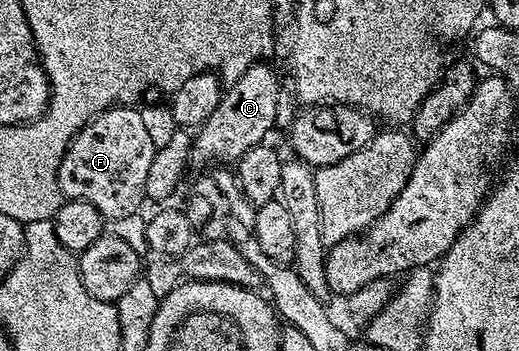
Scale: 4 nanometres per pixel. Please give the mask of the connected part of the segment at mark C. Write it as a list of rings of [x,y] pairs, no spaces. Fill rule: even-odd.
[[[266,62],[252,67],[224,90],[223,99],[213,109],[213,117],[197,128],[193,135],[190,162],[215,165],[235,165],[250,150],[260,146],[275,123],[279,111],[279,79],[266,67]]]

